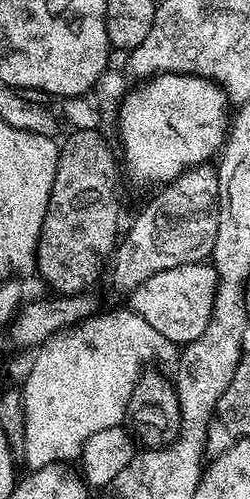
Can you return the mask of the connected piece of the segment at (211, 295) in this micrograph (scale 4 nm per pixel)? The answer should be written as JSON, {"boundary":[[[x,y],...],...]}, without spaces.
{"boundary":[[[206,261],[182,264],[181,267],[168,268],[151,276],[129,294],[131,306],[142,322],[157,328],[165,340],[176,344],[186,344],[197,340],[211,319],[215,307],[215,289],[219,277],[215,275],[214,265]]]}

